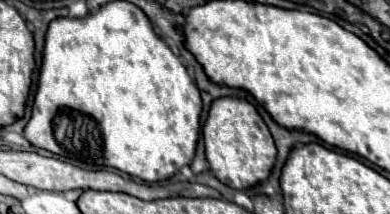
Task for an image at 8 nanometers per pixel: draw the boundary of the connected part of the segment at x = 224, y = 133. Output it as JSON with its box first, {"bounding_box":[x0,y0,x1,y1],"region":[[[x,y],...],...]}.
{"bounding_box":[203,98,277,190],"region":[[[239,98],[213,100],[209,118],[203,126],[203,140],[211,172],[217,180],[235,190],[247,190],[265,182],[277,160],[277,148],[263,118],[257,114],[253,104]]]}

